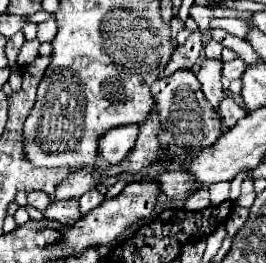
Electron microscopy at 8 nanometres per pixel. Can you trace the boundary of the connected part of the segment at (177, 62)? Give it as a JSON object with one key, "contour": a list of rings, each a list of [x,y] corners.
{"contour":[[[192,33],[184,45],[176,47],[170,63],[166,65],[166,75],[176,73],[178,69],[192,69],[194,61],[202,55],[202,33]]]}

